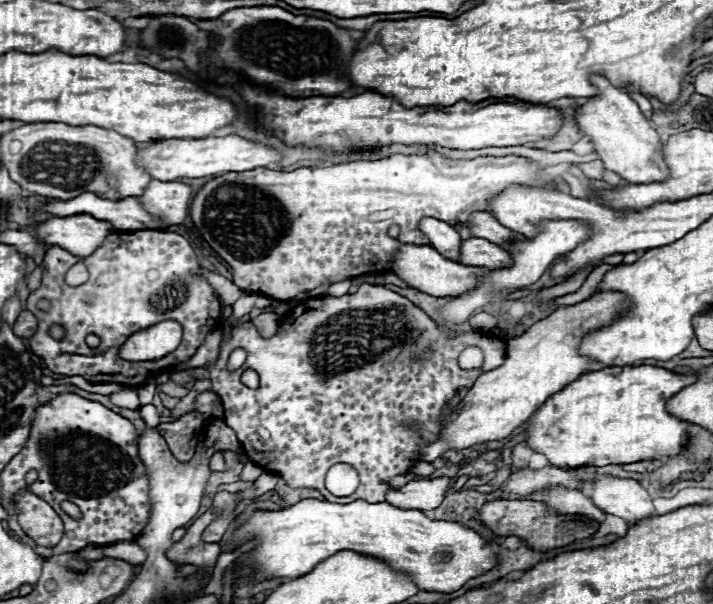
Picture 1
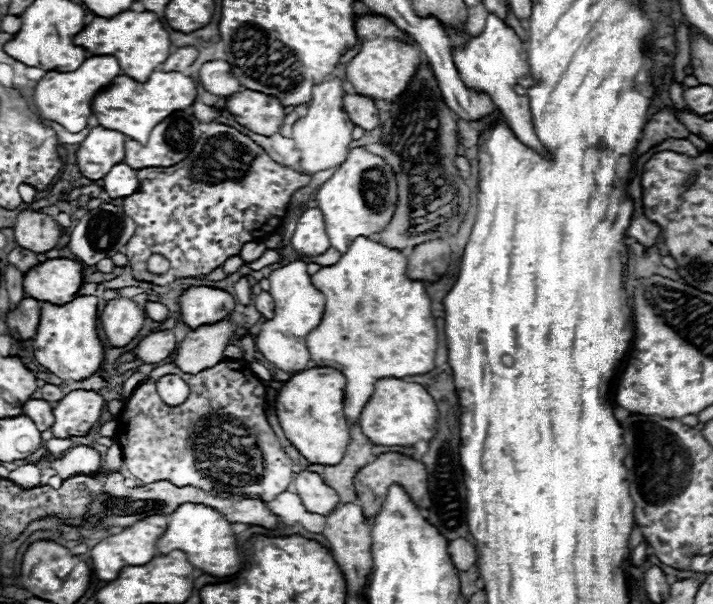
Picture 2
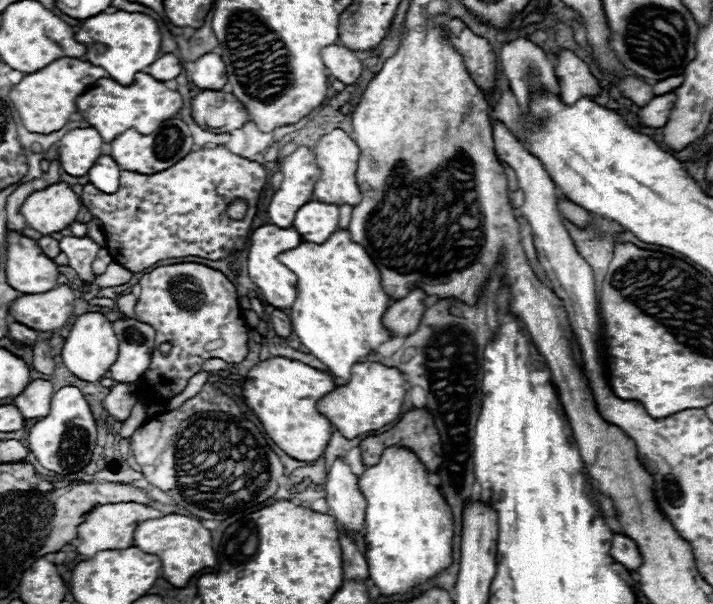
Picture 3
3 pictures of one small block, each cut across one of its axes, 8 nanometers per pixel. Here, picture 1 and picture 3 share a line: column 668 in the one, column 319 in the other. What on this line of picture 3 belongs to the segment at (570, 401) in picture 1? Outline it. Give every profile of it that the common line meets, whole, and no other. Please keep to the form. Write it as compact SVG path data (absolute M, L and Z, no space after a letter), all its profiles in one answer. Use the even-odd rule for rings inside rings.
M276 356L258 362L248 372L248 378L242 386L242 394L246 406L258 416L264 430L280 450L284 450L294 460L314 462L324 454L328 440L334 432L332 424L316 410L316 402L334 388L336 384L330 374L310 368L298 360Z

